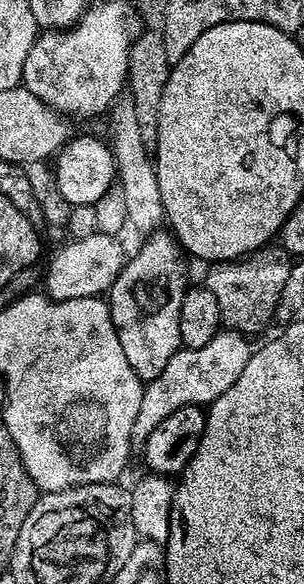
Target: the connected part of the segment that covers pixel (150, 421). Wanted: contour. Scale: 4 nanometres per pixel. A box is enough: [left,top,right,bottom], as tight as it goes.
[132,331,254,447]

